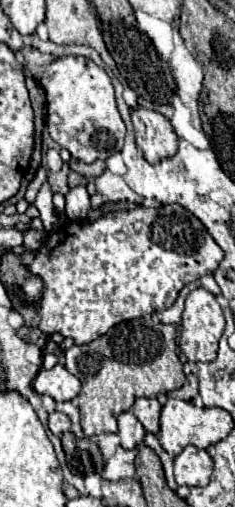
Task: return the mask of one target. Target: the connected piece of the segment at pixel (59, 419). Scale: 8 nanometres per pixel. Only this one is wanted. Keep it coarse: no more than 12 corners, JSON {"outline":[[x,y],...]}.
{"outline":[[52,412],[48,428],[62,436],[70,432],[70,418],[62,412]]}

